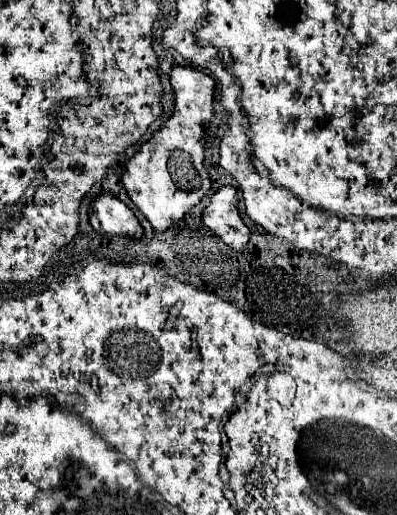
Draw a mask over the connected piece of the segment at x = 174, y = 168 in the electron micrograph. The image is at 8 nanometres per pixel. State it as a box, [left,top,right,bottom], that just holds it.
[121,65,215,233]

